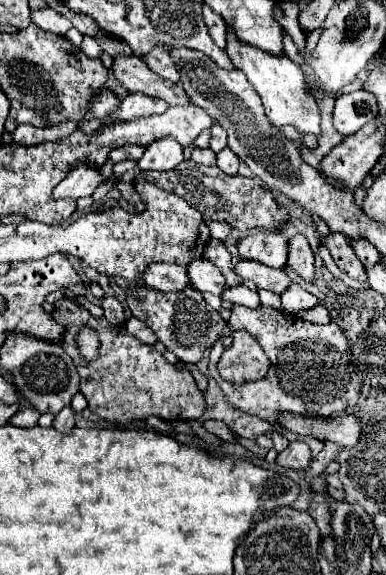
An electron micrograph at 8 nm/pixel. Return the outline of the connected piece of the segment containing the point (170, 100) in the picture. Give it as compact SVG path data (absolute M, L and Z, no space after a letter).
M127 54L115 56L111 72L113 72L115 80L119 84L123 84L129 92L143 92L143 94L149 94L149 96L155 96L155 98L163 98L171 106L191 102L187 98L185 90L181 88L181 84L159 78L135 54L131 54L131 56L127 56Z

